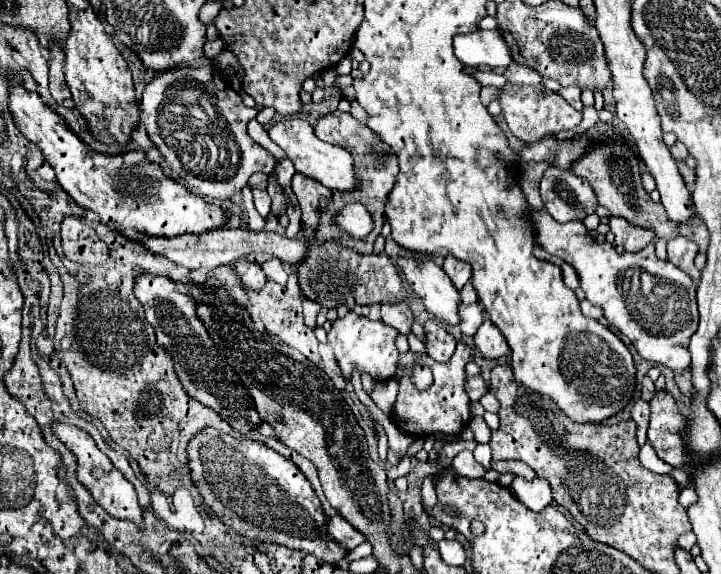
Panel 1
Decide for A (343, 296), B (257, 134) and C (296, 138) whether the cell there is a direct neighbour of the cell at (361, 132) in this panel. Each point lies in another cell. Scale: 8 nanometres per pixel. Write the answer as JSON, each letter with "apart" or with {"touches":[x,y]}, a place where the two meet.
{"A":{"touches":[343,246]},"B":"apart","C":{"touches":[343,149]}}

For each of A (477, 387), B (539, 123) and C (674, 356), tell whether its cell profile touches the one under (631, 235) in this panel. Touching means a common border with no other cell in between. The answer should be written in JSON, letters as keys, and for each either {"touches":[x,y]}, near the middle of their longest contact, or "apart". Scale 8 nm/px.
{"A":"apart","B":"apart","C":{"touches":[641,250]}}

